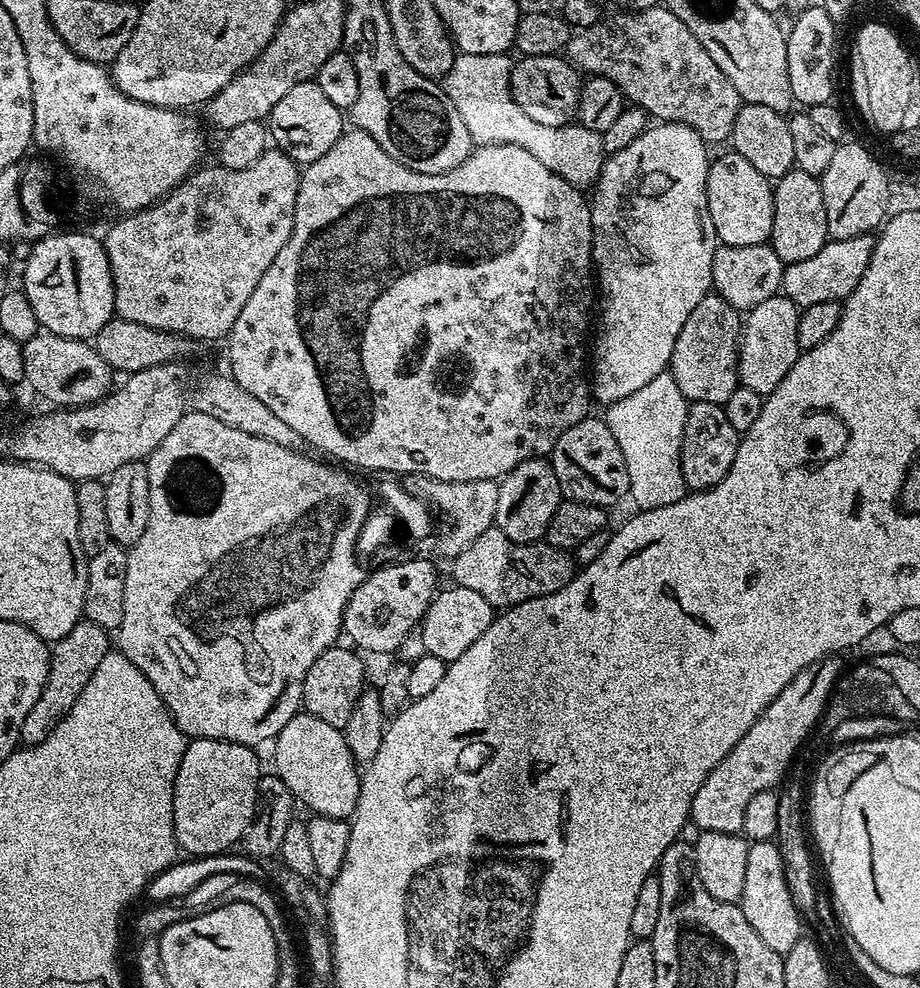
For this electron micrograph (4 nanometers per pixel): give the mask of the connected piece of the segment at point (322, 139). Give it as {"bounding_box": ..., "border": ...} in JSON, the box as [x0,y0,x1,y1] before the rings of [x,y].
{"bounding_box":[266,79,346,166],"border":[[[311,79],[294,86],[278,101],[278,106],[274,106],[266,117],[266,127],[271,143],[279,151],[285,152],[296,165],[307,166],[322,158],[322,154],[338,142],[340,135],[346,131],[346,116],[341,108],[330,102],[330,98],[326,98],[322,86]]]}

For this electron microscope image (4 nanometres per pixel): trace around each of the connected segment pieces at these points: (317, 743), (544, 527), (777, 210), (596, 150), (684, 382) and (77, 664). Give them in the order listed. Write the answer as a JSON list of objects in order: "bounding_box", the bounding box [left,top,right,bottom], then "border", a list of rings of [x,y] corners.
[{"bounding_box":[274,711,362,820],"border":[[[299,711],[276,736],[274,741],[276,747],[276,768],[275,775],[286,782],[293,797],[300,800],[309,809],[309,813],[317,816],[329,816],[330,818],[342,818],[348,820],[356,811],[356,803],[362,795],[362,776],[358,771],[358,761],[350,754],[350,746],[346,746],[346,738],[341,729],[322,722],[322,718],[314,718],[306,711]]]},{"bounding_box":[495,458,562,544],"border":[[[544,458],[522,462],[505,474],[499,486],[495,527],[519,544],[543,541],[548,534],[550,518],[554,518],[554,510],[562,503],[558,478],[551,463]]]},{"bounding_box":[770,167,830,266],"border":[[[793,167],[791,172],[775,181],[772,197],[774,222],[770,243],[774,254],[778,254],[785,266],[794,262],[806,262],[806,258],[814,258],[814,254],[818,254],[818,250],[822,250],[822,246],[830,239],[826,226],[826,202],[822,198],[819,179],[806,174],[801,168]]]},{"bounding_box":[442,54,606,189],"border":[[[460,54],[442,77],[443,90],[450,102],[454,102],[454,110],[458,110],[462,122],[466,122],[466,130],[470,130],[473,141],[477,145],[522,146],[522,150],[530,150],[542,166],[554,170],[554,174],[575,188],[591,189],[606,159],[603,135],[583,126],[555,128],[534,122],[534,118],[528,117],[518,102],[514,102],[514,94],[510,90],[513,61],[508,59],[507,55],[498,54]]]},{"bounding_box":[668,294,742,406],"border":[[[710,294],[690,310],[690,318],[682,322],[682,330],[678,333],[678,340],[674,342],[672,357],[668,363],[669,369],[678,382],[678,390],[690,402],[710,402],[723,406],[726,398],[734,394],[738,387],[738,377],[736,374],[736,354],[740,347],[740,329],[742,327],[741,313],[730,302],[726,302],[721,296]]]},{"bounding_box":[21,619,110,745],"border":[[[81,619],[80,623],[74,626],[74,630],[66,634],[66,638],[57,640],[51,645],[52,657],[46,686],[42,686],[42,694],[38,694],[38,702],[34,702],[30,714],[26,714],[22,722],[21,745],[42,742],[52,733],[52,728],[58,726],[58,722],[62,722],[66,714],[70,714],[70,706],[74,706],[78,694],[86,690],[86,682],[90,682],[94,670],[98,670],[98,662],[102,662],[102,658],[106,658],[106,654],[110,651],[108,636],[110,636],[109,629]]]}]

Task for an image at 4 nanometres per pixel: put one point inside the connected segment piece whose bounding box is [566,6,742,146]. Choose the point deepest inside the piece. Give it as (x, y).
(650, 55)

